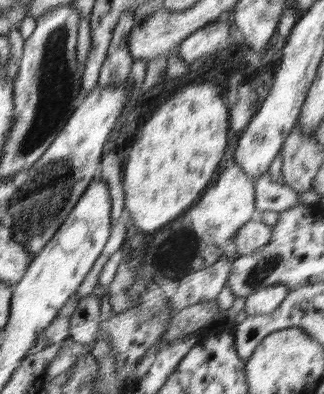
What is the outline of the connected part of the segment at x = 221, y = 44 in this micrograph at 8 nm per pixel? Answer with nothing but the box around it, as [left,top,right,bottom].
[178,23,232,64]

